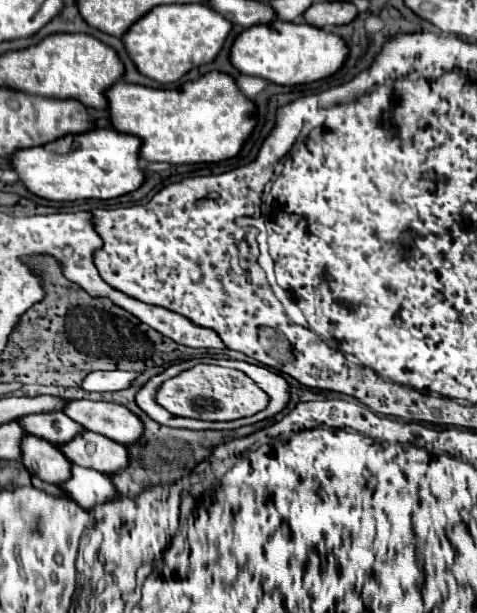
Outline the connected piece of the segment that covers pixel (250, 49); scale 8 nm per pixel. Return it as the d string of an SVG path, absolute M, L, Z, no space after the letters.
M274 20L272 24L256 24L240 32L230 48L230 64L248 76L258 76L274 84L296 86L334 74L346 60L348 48L340 36L310 24L292 24Z

